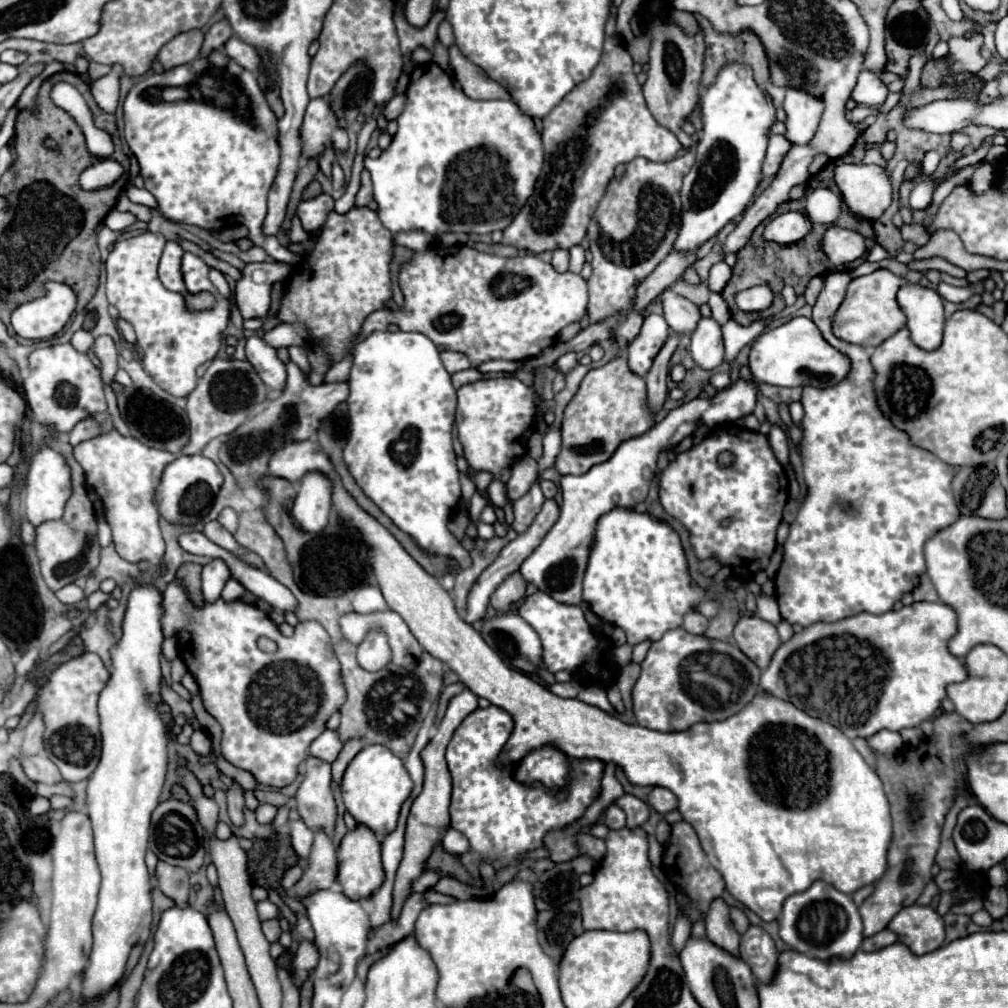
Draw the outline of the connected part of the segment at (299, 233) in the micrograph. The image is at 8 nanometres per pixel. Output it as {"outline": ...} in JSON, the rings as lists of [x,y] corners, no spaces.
{"outline":[[[294,215],[294,219],[292,219],[292,227],[290,227],[290,241],[292,243],[300,243],[300,241],[306,241],[310,235],[302,229],[302,225],[300,225],[300,219]]]}

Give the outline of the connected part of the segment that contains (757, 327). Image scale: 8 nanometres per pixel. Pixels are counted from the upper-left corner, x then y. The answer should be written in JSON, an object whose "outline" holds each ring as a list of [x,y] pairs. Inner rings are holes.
{"outline":[[[730,319],[730,321],[722,327],[722,335],[734,339],[734,349],[728,347],[728,357],[726,357],[726,361],[732,363],[734,357],[738,355],[738,351],[740,351],[744,345],[748,345],[750,341],[754,341],[754,339],[762,333],[762,329],[764,329],[764,323],[762,323],[762,321],[754,321],[752,325],[744,327],[744,325],[736,323],[734,319]],[[730,351],[734,351],[734,355],[732,355]]]}

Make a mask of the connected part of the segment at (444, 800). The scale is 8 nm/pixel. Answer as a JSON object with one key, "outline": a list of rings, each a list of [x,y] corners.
{"outline":[[[464,689],[460,695],[456,695],[456,697],[450,701],[446,715],[444,715],[444,719],[440,721],[440,725],[438,725],[438,729],[436,729],[436,735],[430,739],[430,743],[428,743],[428,745],[424,747],[424,751],[422,751],[422,761],[424,761],[424,767],[426,767],[426,773],[424,773],[424,789],[422,789],[422,793],[414,799],[412,809],[410,809],[410,815],[408,815],[404,857],[402,857],[402,863],[400,863],[400,867],[398,867],[396,885],[394,885],[392,919],[396,919],[396,917],[400,915],[400,909],[402,909],[404,901],[410,897],[410,893],[412,893],[412,881],[418,879],[418,877],[424,873],[424,865],[426,865],[428,857],[432,855],[432,851],[436,849],[436,845],[438,845],[438,841],[440,841],[440,831],[450,827],[448,807],[450,807],[450,795],[452,795],[452,777],[450,777],[450,771],[448,771],[444,753],[446,753],[446,745],[450,743],[450,739],[452,739],[454,731],[458,729],[458,725],[460,725],[460,723],[464,721],[464,717],[470,715],[476,707],[478,707],[478,697],[476,697],[470,689]]]}

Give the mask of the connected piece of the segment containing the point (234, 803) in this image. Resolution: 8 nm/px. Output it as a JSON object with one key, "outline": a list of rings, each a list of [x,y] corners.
{"outline":[[[234,781],[228,787],[228,813],[230,813],[230,819],[236,827],[240,827],[244,823],[242,811],[244,811],[244,789]]]}

